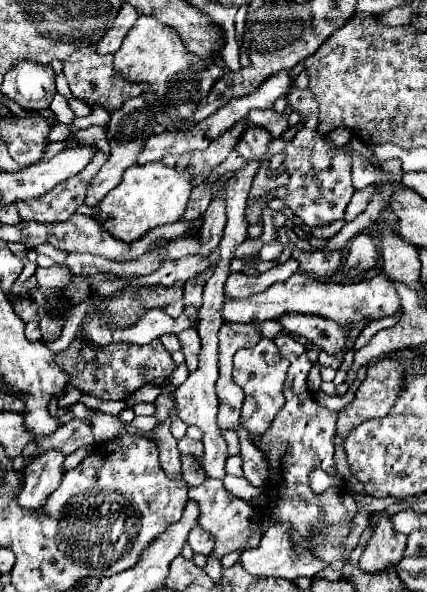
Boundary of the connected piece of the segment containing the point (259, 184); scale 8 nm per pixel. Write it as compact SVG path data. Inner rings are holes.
M268 161L261 162L259 167L259 172L257 172L257 176L255 176L255 180L253 180L253 186L251 186L251 200L253 198L259 198L259 196L263 196L265 192L269 192L269 190L273 190L273 188L277 188L277 186L281 186L281 184L287 184L289 181L289 174L287 172L278 175L275 178L269 178L269 163Z

